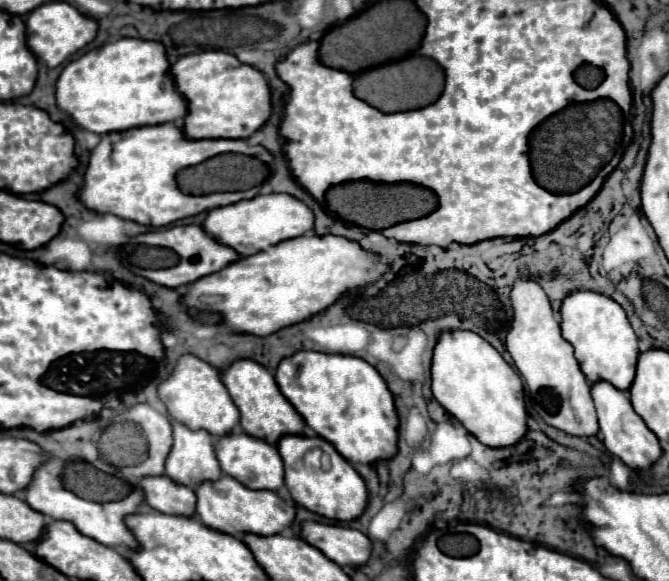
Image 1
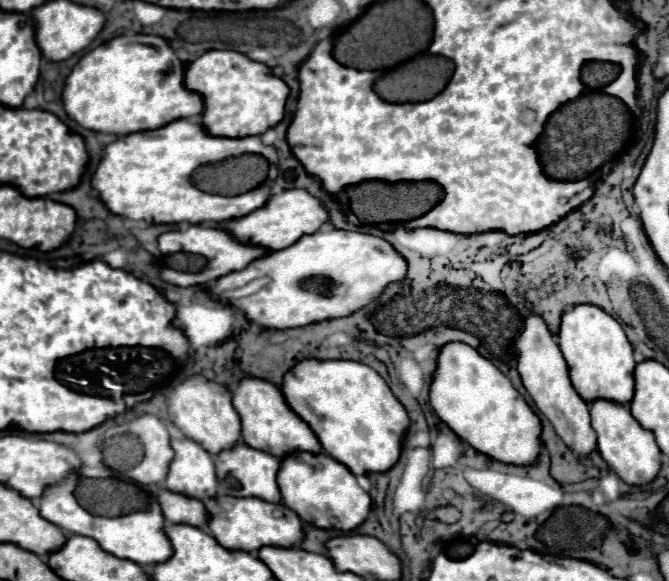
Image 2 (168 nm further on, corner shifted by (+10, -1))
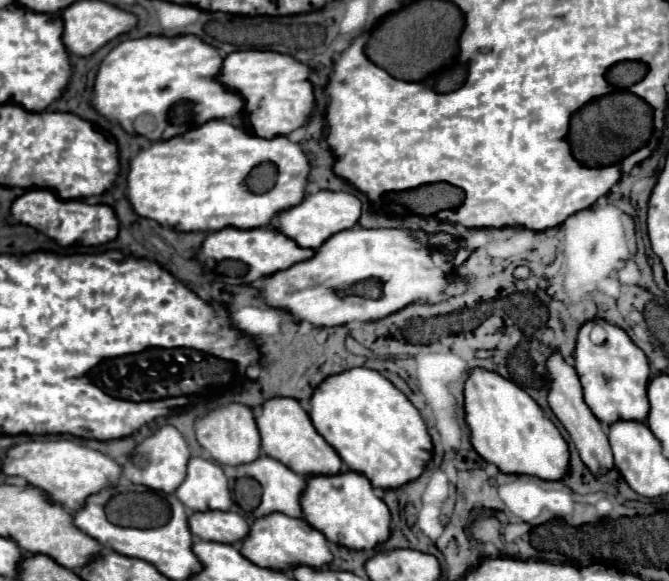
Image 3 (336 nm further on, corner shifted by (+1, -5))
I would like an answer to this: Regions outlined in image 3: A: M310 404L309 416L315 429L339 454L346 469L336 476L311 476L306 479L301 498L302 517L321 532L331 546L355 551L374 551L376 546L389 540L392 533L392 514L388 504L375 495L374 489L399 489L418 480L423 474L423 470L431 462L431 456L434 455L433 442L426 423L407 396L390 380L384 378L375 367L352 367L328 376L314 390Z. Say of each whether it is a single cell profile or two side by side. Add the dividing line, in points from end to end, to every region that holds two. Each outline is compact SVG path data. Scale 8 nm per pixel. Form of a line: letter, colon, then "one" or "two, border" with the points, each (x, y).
A: two, border (345, 469), (362, 473), (374, 488)

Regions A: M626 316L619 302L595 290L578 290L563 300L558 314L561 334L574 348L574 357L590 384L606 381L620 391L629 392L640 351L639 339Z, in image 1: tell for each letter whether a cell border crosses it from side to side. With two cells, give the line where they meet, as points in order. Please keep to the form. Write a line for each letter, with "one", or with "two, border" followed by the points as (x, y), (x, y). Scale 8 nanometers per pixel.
A: one

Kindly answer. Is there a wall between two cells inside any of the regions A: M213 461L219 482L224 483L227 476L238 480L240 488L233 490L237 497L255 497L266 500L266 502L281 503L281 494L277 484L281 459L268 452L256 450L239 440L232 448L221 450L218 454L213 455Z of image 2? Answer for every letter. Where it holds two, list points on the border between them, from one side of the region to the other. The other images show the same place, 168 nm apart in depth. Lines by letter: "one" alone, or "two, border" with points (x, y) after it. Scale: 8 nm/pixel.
A: one

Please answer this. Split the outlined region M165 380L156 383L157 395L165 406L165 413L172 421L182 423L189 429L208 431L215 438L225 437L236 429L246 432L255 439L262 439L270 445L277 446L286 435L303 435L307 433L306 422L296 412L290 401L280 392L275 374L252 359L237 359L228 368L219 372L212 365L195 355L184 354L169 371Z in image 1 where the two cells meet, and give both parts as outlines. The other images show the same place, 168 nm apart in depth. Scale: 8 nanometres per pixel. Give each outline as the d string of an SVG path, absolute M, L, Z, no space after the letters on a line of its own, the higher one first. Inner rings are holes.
M184 354L169 373L168 378L156 383L156 386L165 413L172 421L182 423L192 430L208 431L215 438L225 437L238 429L240 410L230 398L221 372L195 355Z
M237 359L228 368L221 371L222 381L230 393L230 398L240 410L238 429L255 439L262 439L270 445L277 446L286 435L303 435L307 433L306 422L296 412L290 401L280 392L275 374L252 359Z

